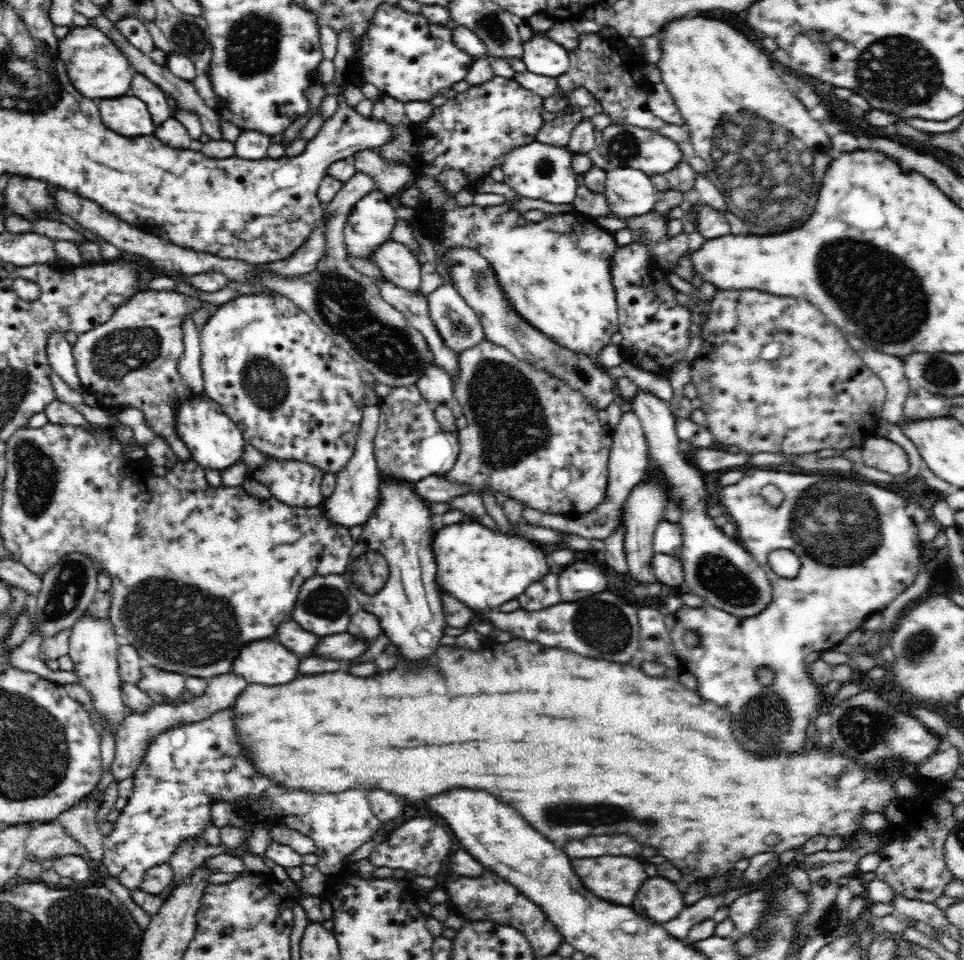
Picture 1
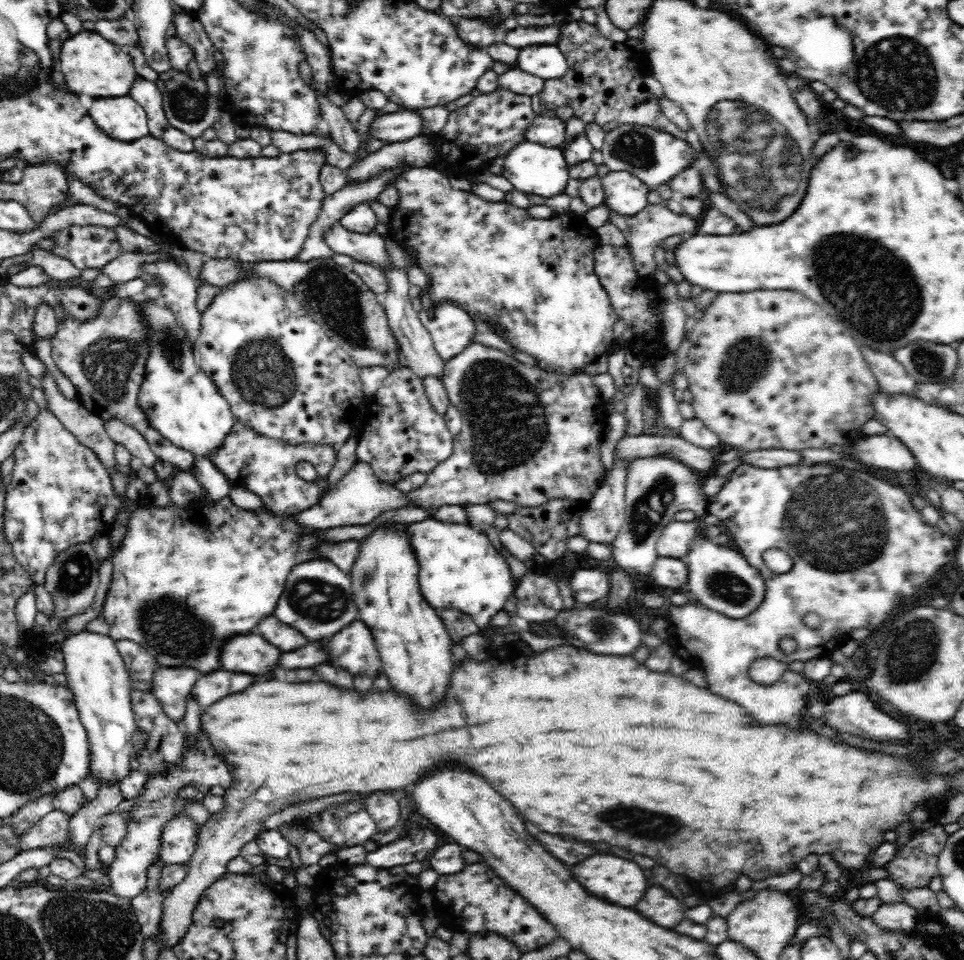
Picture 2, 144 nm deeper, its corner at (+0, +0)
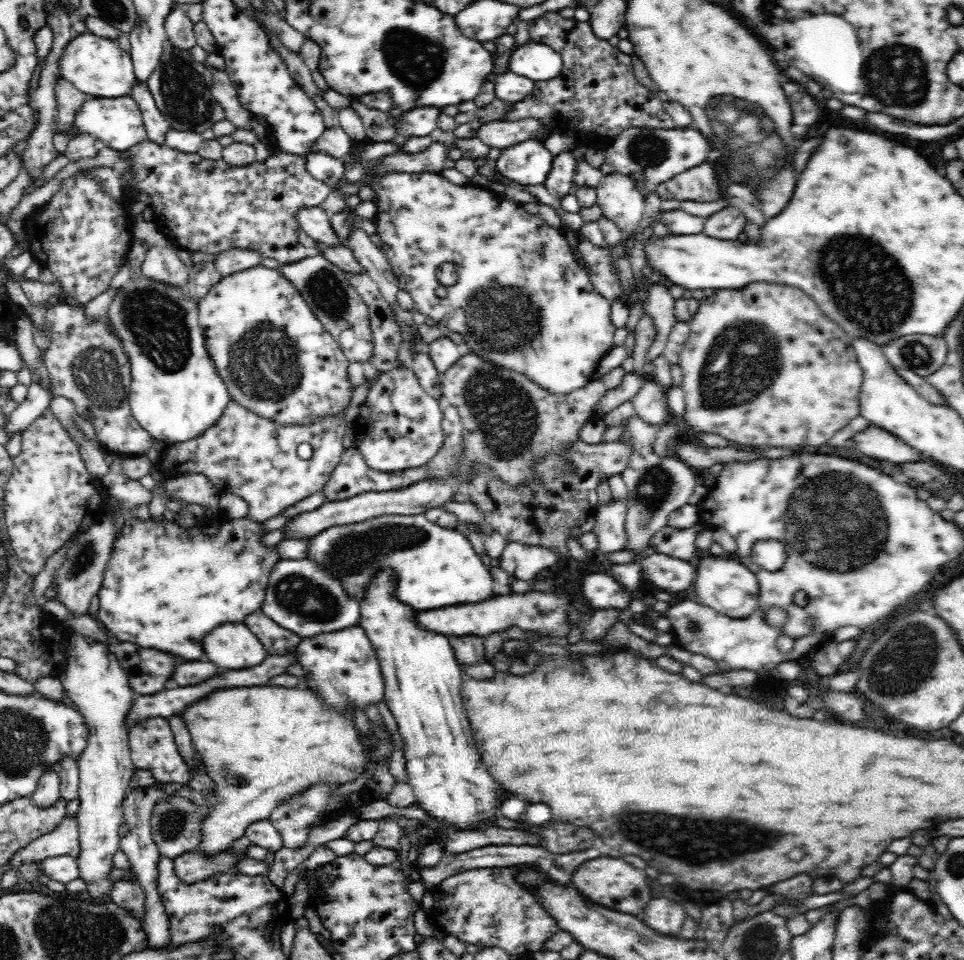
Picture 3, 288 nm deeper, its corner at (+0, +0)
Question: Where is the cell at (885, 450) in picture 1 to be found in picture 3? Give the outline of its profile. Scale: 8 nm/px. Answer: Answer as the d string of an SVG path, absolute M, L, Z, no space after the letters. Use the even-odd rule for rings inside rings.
M868 426L864 428L862 432L858 432L854 436L854 444L856 448L870 456L870 458L886 458L890 460L890 464L908 464L908 462L922 462L924 456L908 446L902 438L882 430L882 428L876 428L876 426Z

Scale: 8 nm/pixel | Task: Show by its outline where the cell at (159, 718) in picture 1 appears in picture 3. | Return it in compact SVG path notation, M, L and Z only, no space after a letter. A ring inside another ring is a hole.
M76 818L62 820L56 830L50 834L40 836L26 848L22 848L18 854L14 854L14 870L20 866L26 866L28 862L44 862L46 858L54 856L72 856L76 858L80 852L80 842L78 842L78 824Z

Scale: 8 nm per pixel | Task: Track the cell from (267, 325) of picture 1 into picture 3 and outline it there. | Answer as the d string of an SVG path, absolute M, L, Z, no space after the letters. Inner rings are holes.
M256 266L256 268L248 268L248 270L242 270L242 272L234 272L230 276L224 276L214 288L210 288L210 292L198 300L198 318L200 318L200 328L206 336L206 348L216 364L216 370L220 374L220 378L224 380L226 388L230 390L230 396L232 400L236 400L242 408L248 408L250 412L254 412L256 416L262 416L262 418L268 418L268 420L274 420L278 424L310 424L312 420L320 418L320 416L328 416L328 414L340 414L340 412L346 412L348 406L350 406L350 400L352 400L352 390L348 386L348 356L344 356L340 344L334 340L332 334L328 334L324 330L324 324L318 320L316 312L312 312L308 300L304 300L304 296L298 292L298 288L286 280L278 270L272 270L272 268L266 268L266 266Z

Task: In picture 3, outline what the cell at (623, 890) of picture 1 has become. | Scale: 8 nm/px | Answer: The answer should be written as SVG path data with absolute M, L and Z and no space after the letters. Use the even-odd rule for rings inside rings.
M594 858L584 862L572 876L572 886L578 890L578 894L588 900L590 904L602 906L602 908L610 908L614 912L626 914L626 916L634 916L640 918L642 916L642 908L650 902L650 898L654 898L656 894L650 896L648 884L646 884L646 876L632 868L630 864L618 860L618 858Z

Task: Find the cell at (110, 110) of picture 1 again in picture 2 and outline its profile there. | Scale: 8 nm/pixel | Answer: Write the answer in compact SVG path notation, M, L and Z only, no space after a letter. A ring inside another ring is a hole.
M130 96L120 98L94 98L88 108L94 124L112 140L134 142L150 136L148 114Z

